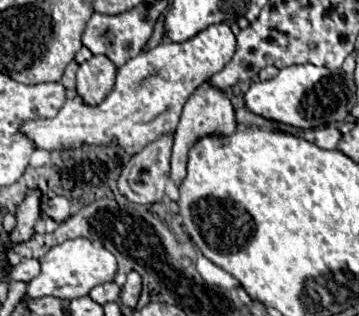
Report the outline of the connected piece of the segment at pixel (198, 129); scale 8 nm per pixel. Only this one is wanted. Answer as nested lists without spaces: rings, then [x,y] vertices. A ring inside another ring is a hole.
[[[210,81],[202,83],[192,95],[190,99],[186,101],[184,109],[182,109],[182,117],[180,117],[180,123],[178,123],[178,129],[176,129],[176,135],[174,135],[174,147],[172,147],[172,173],[170,177],[174,179],[176,185],[180,185],[180,181],[184,179],[186,175],[186,161],[188,161],[188,151],[190,147],[204,135],[212,135],[212,133],[218,133],[218,135],[230,135],[238,129],[238,123],[236,123],[236,117],[234,117],[234,107],[230,103],[230,99],[226,97],[226,93],[218,87],[212,87]]]

